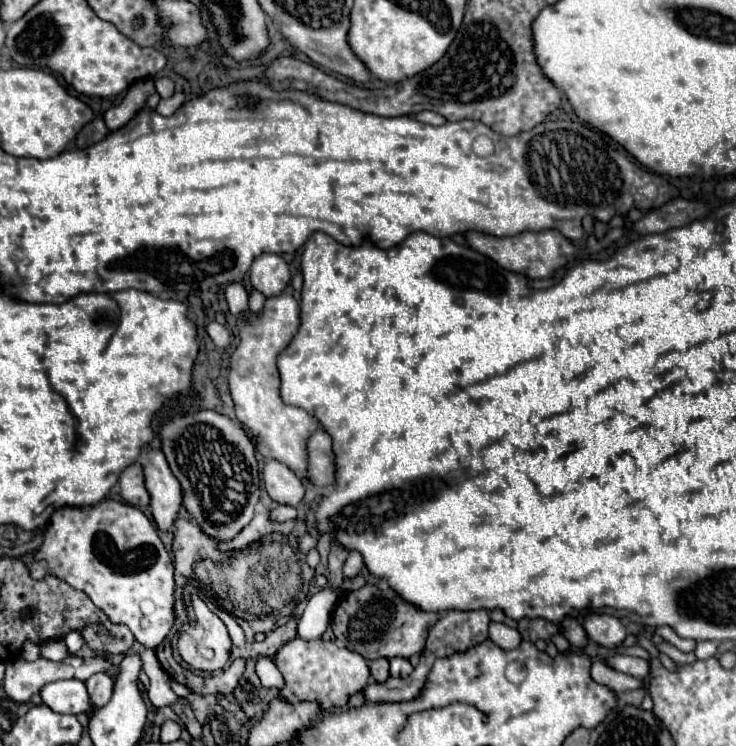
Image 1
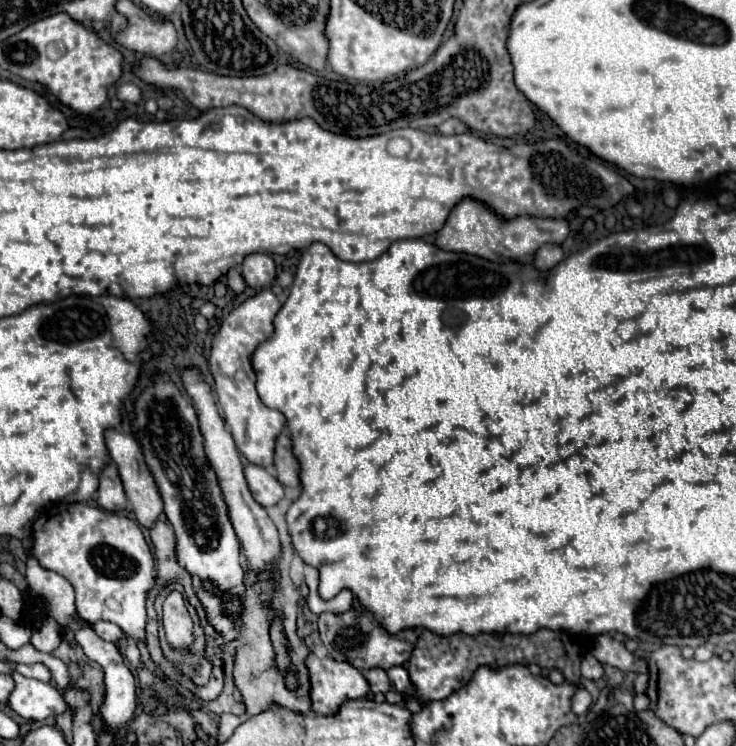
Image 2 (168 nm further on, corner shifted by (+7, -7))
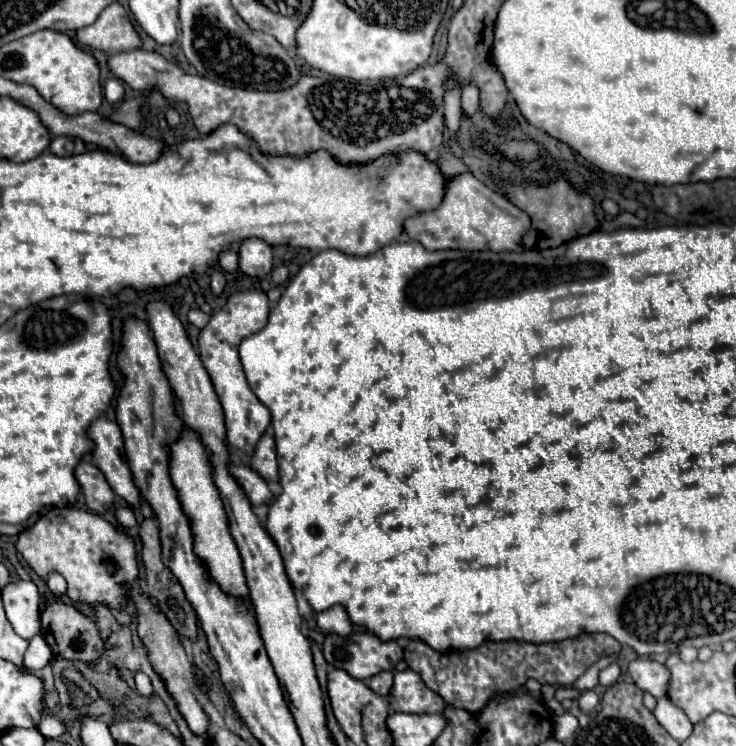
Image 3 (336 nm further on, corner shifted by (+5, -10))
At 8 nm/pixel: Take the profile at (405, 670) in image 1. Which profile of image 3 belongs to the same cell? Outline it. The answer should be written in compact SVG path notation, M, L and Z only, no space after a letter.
M414 670L394 672L394 686L388 694L388 702L394 712L406 714L434 714L448 708L442 696L424 686L422 678Z

